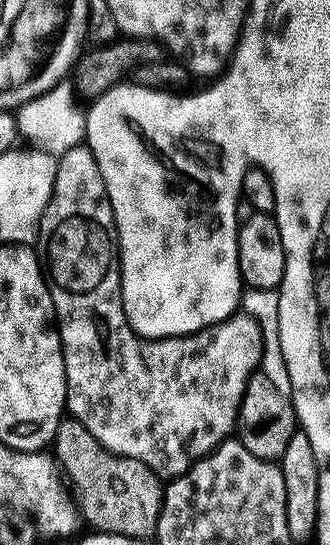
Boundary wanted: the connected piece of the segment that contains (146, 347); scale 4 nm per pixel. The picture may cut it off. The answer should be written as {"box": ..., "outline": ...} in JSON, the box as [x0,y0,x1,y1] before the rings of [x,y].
{"box":[35,146,262,478],"outline":[[[78,146],[73,149],[67,150],[66,153],[60,155],[57,162],[57,169],[55,170],[55,186],[51,190],[51,198],[47,202],[47,206],[43,210],[43,218],[41,219],[41,225],[37,231],[37,238],[35,241],[35,251],[41,261],[41,271],[45,274],[45,281],[49,287],[49,293],[51,294],[51,302],[53,303],[53,314],[57,322],[57,331],[61,334],[61,349],[63,350],[63,362],[65,363],[65,406],[68,415],[72,419],[77,420],[83,426],[87,426],[87,430],[91,430],[91,434],[95,434],[95,438],[107,451],[113,452],[117,456],[126,456],[127,458],[135,458],[139,462],[143,462],[148,468],[154,472],[155,475],[162,478],[172,478],[174,476],[182,476],[184,472],[195,461],[201,459],[201,457],[207,455],[208,452],[212,452],[222,440],[228,440],[234,435],[237,427],[237,411],[241,405],[241,399],[243,398],[243,390],[247,386],[250,376],[254,372],[258,371],[261,354],[262,354],[262,341],[260,326],[246,314],[238,314],[239,316],[233,316],[228,318],[222,318],[217,323],[211,325],[209,328],[201,328],[198,332],[192,332],[186,336],[165,336],[162,340],[146,340],[145,337],[138,334],[138,332],[130,326],[125,317],[125,311],[123,310],[123,302],[121,301],[121,255],[117,249],[117,227],[115,226],[115,218],[113,217],[113,211],[111,210],[111,202],[109,201],[109,195],[105,189],[105,183],[103,182],[103,174],[99,174],[99,162],[95,162],[95,154],[88,146]]]}

